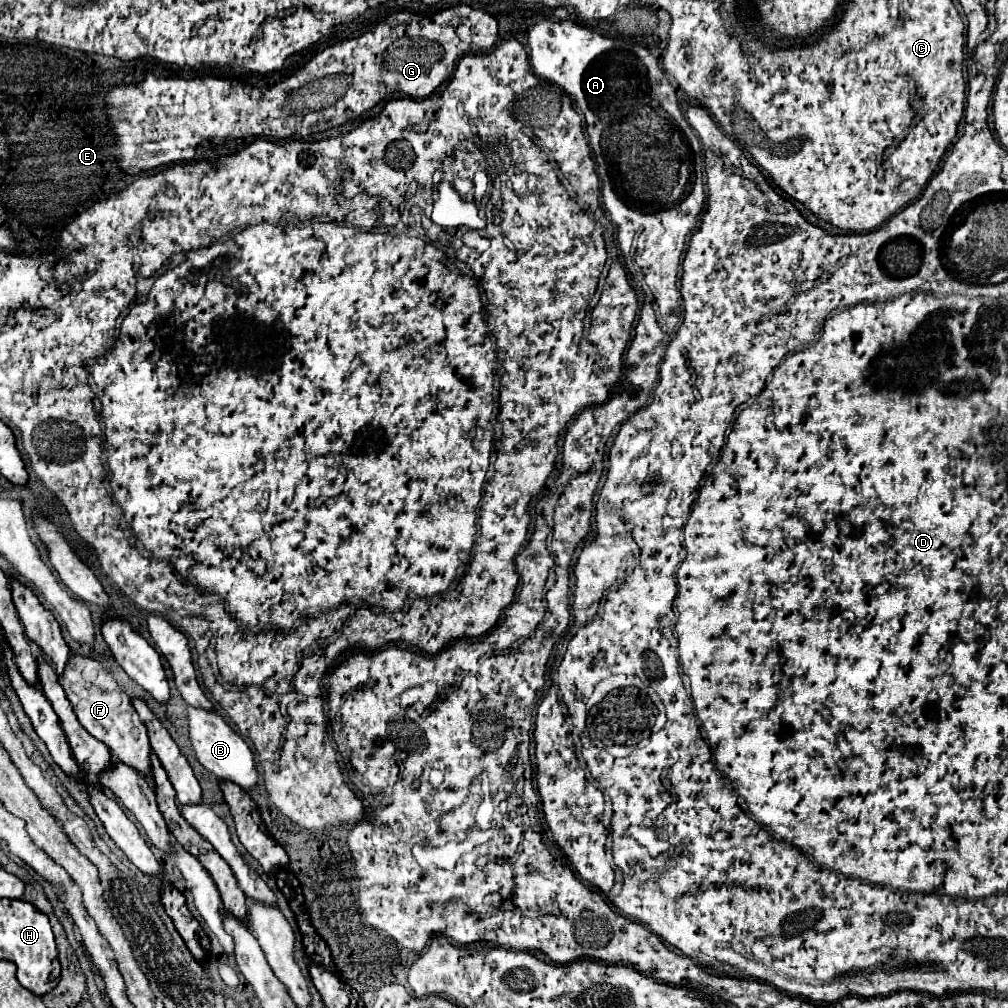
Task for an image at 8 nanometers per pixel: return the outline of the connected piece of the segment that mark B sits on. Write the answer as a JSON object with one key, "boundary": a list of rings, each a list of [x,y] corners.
{"boundary":[[[188,707],[188,729],[190,729],[192,747],[196,751],[196,759],[208,771],[212,771],[216,777],[220,777],[224,781],[236,783],[244,791],[252,791],[254,787],[258,787],[260,773],[258,773],[258,767],[256,767],[252,749],[218,713],[196,709],[196,707]]]}

